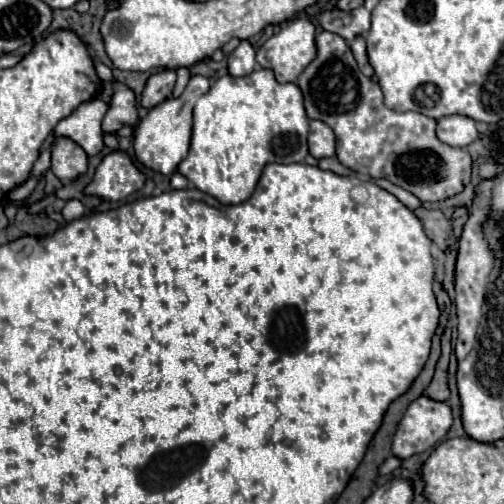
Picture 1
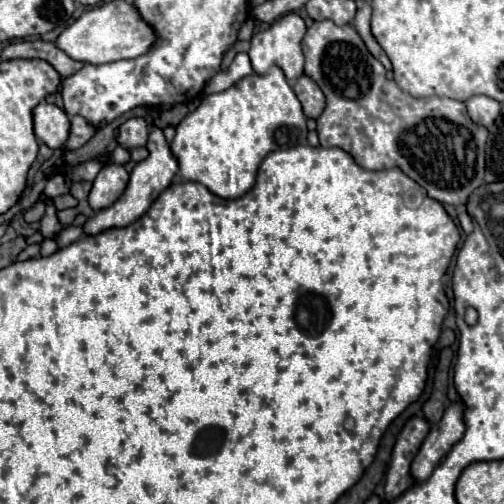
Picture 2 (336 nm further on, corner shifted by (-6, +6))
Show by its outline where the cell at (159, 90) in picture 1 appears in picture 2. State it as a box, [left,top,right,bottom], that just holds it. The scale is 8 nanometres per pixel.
[118,118,148,150]

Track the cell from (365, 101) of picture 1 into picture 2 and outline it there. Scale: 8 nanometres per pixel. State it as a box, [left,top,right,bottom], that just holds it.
[302,20,488,204]

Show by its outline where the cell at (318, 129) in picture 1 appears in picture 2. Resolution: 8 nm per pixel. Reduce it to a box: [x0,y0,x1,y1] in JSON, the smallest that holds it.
[292,74,324,118]

